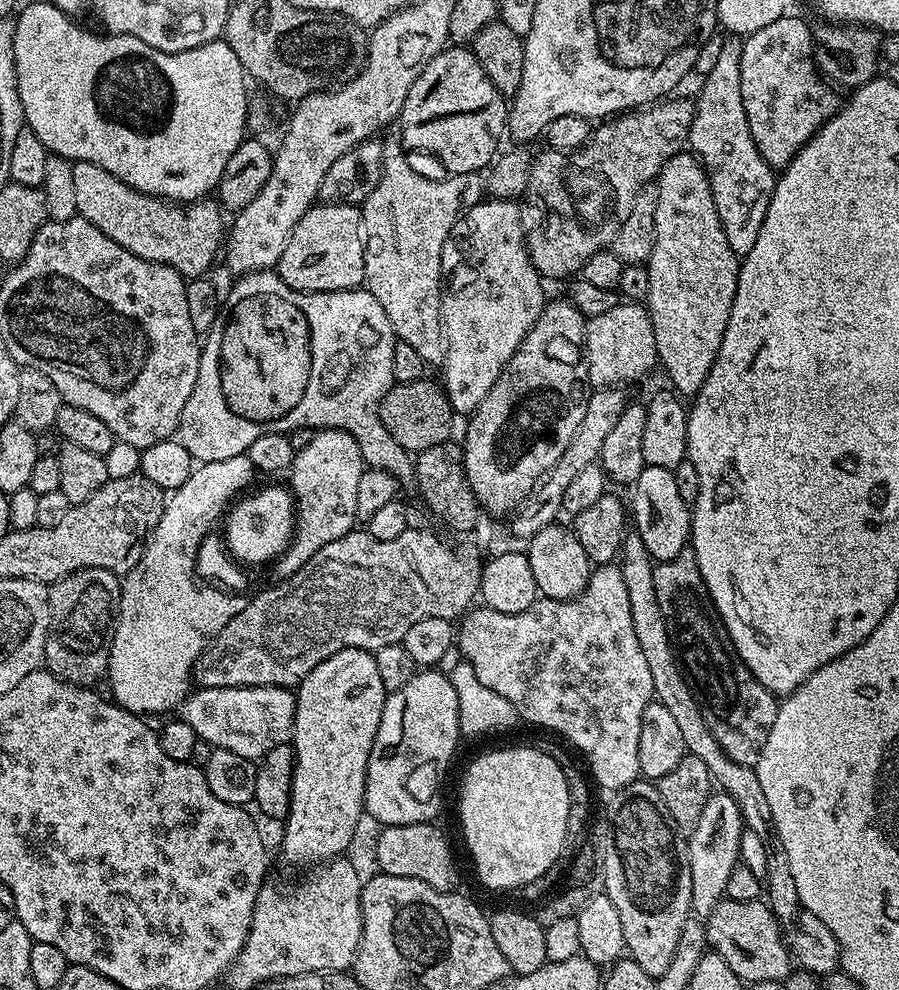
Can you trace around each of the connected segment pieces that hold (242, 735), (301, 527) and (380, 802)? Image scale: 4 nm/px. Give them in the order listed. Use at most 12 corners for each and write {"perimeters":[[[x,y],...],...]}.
{"perimeters":[[[197,687],[182,718],[256,762],[291,737],[287,688]],[[316,432],[290,469],[295,531],[292,576],[357,527],[358,442]],[[420,670],[385,695],[364,810],[435,821],[462,744],[458,694]]]}

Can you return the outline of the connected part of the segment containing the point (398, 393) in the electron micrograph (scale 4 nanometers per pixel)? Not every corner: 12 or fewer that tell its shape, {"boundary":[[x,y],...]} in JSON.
{"boundary":[[431,379],[393,384],[380,417],[418,454],[453,439],[448,395]]}

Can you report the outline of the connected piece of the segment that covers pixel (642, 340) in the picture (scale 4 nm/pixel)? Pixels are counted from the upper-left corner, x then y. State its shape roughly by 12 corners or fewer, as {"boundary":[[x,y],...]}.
{"boundary":[[640,302],[591,317],[582,351],[593,389],[628,386],[658,364]]}

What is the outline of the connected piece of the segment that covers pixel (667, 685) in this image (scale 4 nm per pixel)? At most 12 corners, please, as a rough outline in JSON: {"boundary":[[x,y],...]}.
{"boundary":[[641,536],[618,566],[653,695],[765,845],[766,903],[795,921],[798,886],[751,765],[725,754],[681,670]]}

